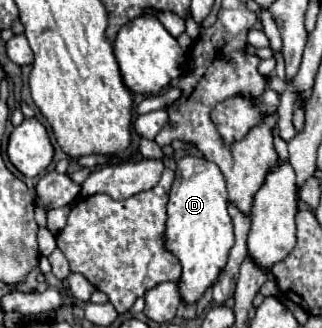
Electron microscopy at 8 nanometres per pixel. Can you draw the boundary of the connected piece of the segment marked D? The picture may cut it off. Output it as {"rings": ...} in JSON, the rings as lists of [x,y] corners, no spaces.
{"rings":[[[191,154],[183,156],[177,162],[167,204],[167,250],[173,252],[183,266],[183,274],[179,278],[183,300],[199,300],[203,292],[215,284],[219,272],[227,264],[231,246],[233,222],[227,214],[227,190],[221,170],[217,170],[217,164],[207,158]]]}

